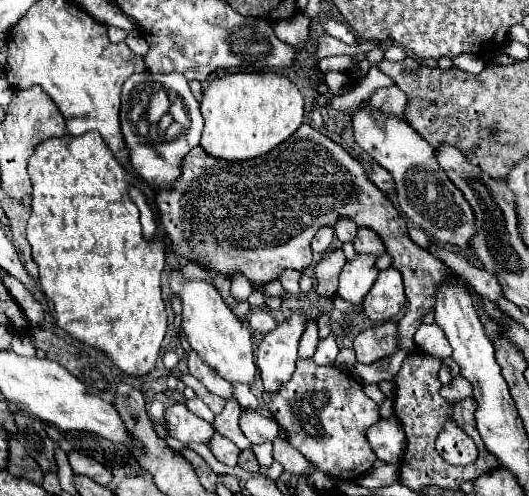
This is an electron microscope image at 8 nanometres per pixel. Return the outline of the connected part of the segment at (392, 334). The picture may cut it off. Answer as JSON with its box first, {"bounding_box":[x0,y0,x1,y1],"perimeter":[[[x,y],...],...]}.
{"bounding_box":[353,322,399,364],"perimeter":[[[381,322],[363,330],[355,336],[353,350],[361,364],[373,364],[381,358],[387,358],[399,350],[399,330],[397,322]]]}

